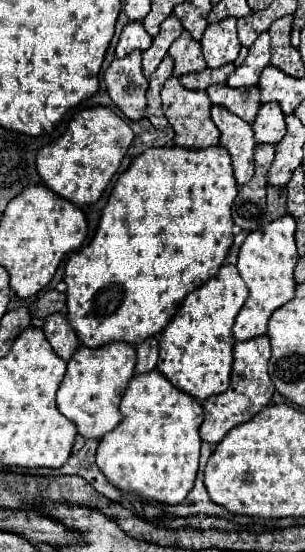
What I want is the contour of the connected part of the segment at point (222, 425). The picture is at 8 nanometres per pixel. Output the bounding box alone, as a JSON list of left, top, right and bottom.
[200,335,274,445]

